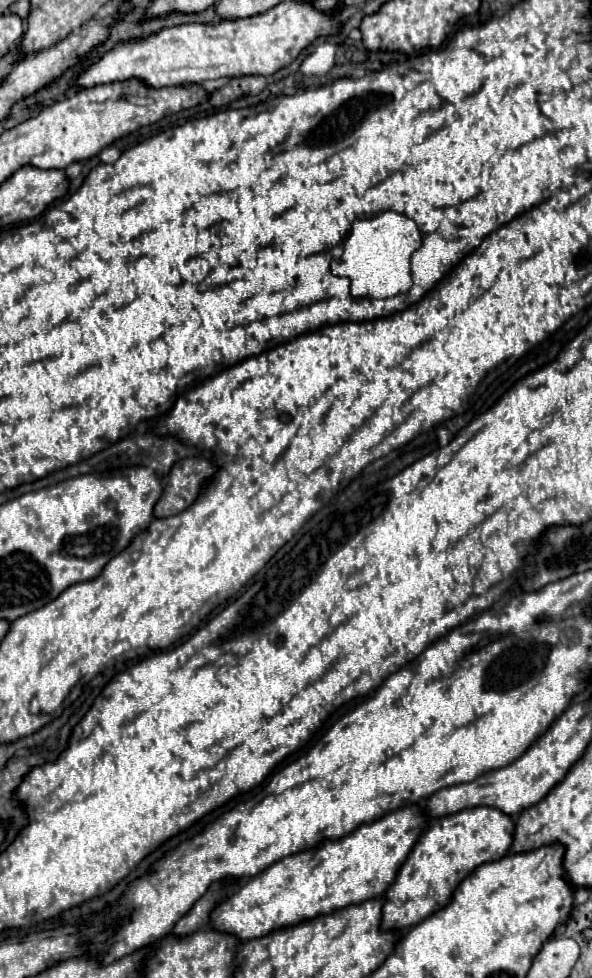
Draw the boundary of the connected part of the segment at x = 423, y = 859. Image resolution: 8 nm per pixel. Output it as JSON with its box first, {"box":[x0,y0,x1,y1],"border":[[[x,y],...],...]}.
{"box":[382,807,514,929],"border":[[[472,807],[472,809],[464,809],[452,815],[444,815],[442,819],[438,819],[416,843],[416,847],[412,849],[412,853],[408,855],[406,863],[402,865],[402,869],[398,871],[398,877],[394,881],[394,885],[386,891],[386,903],[382,909],[384,915],[384,929],[404,929],[404,927],[412,927],[420,921],[424,921],[428,915],[432,915],[434,911],[438,911],[440,907],[446,907],[452,899],[452,891],[460,885],[460,879],[466,879],[476,867],[480,867],[482,863],[488,861],[496,861],[500,857],[504,857],[510,847],[512,847],[512,835],[514,835],[514,821],[510,815],[502,813],[496,807]]]}

